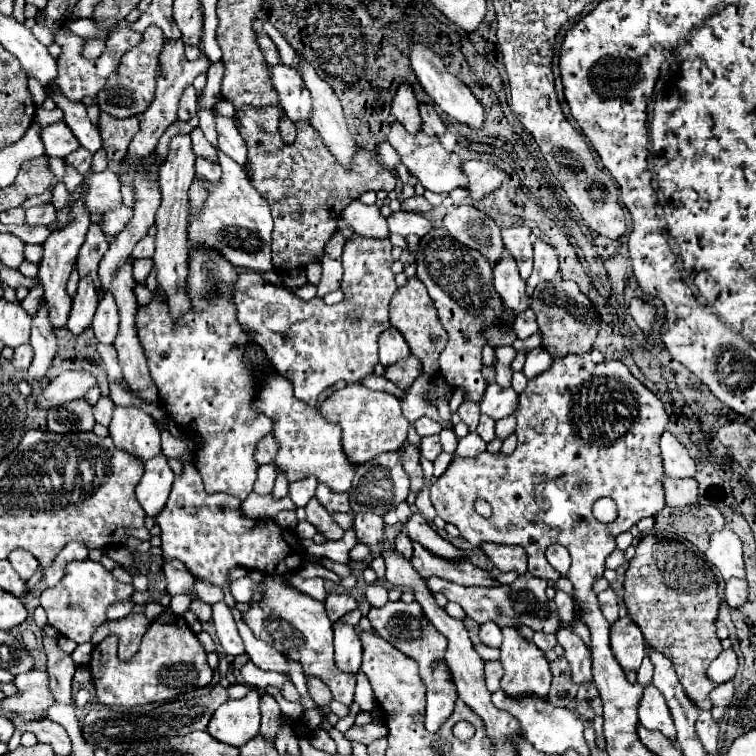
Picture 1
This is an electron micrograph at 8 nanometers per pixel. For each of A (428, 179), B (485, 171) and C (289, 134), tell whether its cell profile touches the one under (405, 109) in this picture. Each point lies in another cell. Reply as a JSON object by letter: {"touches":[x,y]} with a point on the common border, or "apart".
{"A":{"touches":[406,128]},"B":"apart","C":"apart"}

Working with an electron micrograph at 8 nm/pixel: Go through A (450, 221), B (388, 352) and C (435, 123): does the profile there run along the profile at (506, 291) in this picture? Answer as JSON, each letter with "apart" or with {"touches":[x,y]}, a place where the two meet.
{"A":{"touches":[499,257]},"B":"apart","C":"apart"}

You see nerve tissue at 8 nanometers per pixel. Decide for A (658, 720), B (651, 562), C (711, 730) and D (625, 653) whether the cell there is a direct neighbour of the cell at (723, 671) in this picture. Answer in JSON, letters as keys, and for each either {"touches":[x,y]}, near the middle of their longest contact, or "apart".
{"A":"apart","B":{"touches":[707,668]},"C":"apart","D":"apart"}

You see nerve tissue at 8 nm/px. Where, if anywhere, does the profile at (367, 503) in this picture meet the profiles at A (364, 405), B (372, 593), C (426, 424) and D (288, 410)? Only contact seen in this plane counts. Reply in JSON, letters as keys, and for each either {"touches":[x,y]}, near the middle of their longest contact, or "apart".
{"A":{"touches":[380,454]},"B":"apart","C":"apart","D":{"touches":[352,479]}}

